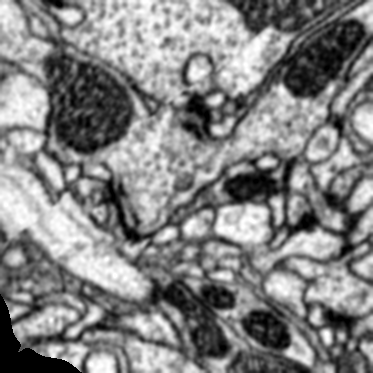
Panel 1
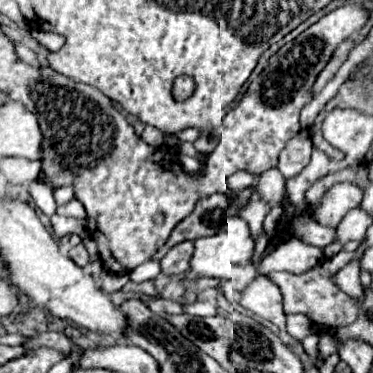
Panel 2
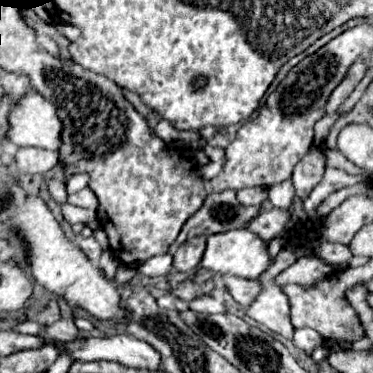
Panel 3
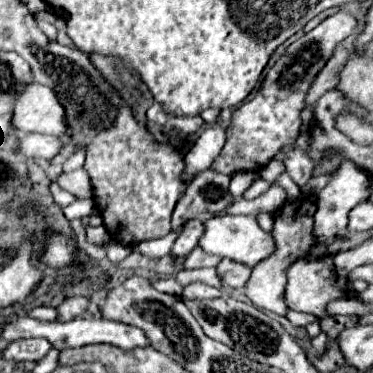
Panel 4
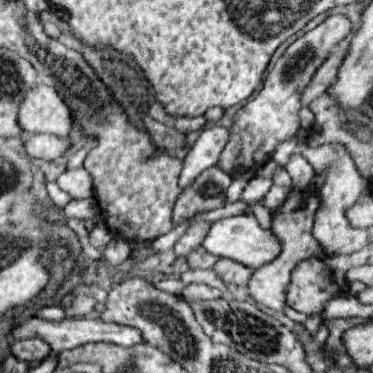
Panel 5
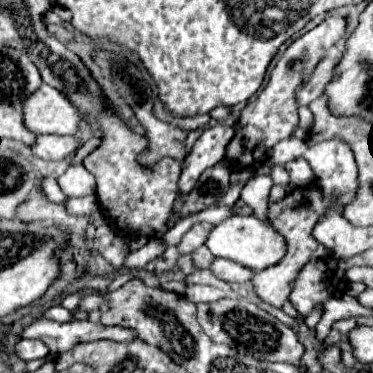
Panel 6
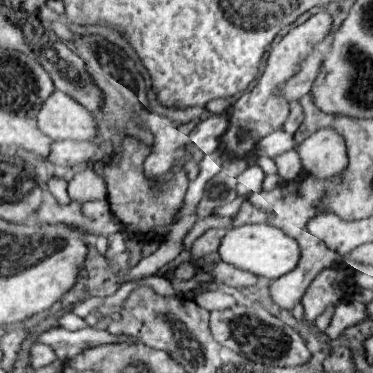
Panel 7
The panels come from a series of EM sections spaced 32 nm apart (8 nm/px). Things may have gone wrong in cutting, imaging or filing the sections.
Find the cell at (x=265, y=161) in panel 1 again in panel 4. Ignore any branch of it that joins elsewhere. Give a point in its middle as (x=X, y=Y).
(x=240, y=182)

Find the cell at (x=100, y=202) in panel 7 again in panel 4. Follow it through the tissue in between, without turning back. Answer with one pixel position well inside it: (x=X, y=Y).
(x=82, y=208)

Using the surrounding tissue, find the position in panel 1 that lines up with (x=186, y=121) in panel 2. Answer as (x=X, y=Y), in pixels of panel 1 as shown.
(x=215, y=87)

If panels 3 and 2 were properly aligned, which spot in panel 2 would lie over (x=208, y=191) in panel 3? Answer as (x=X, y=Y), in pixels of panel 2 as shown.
(x=196, y=195)

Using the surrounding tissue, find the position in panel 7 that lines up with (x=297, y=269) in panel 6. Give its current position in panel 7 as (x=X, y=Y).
(x=306, y=275)

